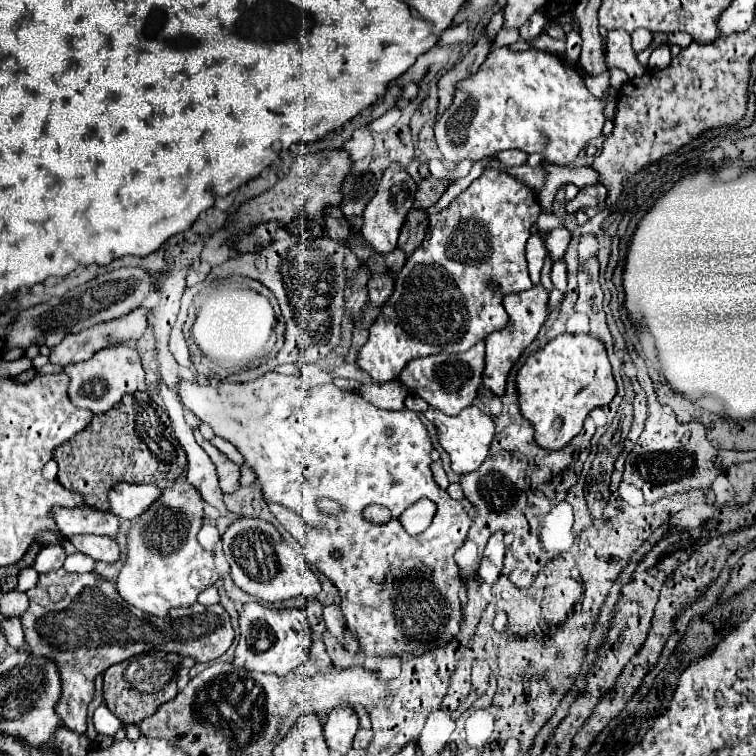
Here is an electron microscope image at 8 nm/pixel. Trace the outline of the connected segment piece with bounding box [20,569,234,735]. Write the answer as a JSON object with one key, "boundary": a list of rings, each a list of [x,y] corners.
{"boundary":[[[58,569],[40,575],[38,585],[26,591],[26,595],[30,607],[20,617],[26,633],[26,647],[30,655],[44,655],[58,663],[62,695],[56,713],[62,723],[78,735],[86,733],[86,707],[94,695],[94,677],[114,663],[154,649],[192,657],[196,663],[208,663],[226,653],[234,641],[230,615],[220,603],[210,607],[194,603],[170,611],[166,619],[156,619],[126,605],[126,601],[118,597],[114,583],[102,579],[98,573],[76,575]]]}

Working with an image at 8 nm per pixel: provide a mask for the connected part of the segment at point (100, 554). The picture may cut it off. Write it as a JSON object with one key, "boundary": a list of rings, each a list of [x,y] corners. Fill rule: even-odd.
{"boundary":[[[82,535],[82,537],[70,537],[70,543],[84,555],[92,557],[94,561],[102,563],[116,563],[120,559],[120,547],[110,537],[98,537],[98,535]]]}

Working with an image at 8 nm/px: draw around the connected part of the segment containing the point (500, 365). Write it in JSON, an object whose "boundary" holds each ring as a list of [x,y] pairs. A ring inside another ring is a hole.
{"boundary":[[[538,283],[528,291],[510,293],[504,297],[504,309],[510,319],[502,331],[486,337],[486,369],[484,369],[484,377],[482,377],[484,385],[496,395],[506,393],[506,379],[508,379],[510,369],[514,367],[514,363],[522,355],[522,351],[536,339],[536,335],[540,333],[540,329],[546,321],[546,317],[548,317],[548,291],[544,289],[542,283]]]}

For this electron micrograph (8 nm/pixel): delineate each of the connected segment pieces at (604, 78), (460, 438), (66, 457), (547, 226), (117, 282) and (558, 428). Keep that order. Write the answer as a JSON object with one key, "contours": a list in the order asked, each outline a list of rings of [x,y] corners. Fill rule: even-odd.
{"contours":[[[[604,71],[602,75],[596,75],[596,77],[586,77],[584,83],[596,99],[602,99],[610,87],[610,71]]],[[[472,405],[470,409],[464,409],[462,413],[450,417],[438,409],[428,409],[426,413],[426,419],[436,427],[438,431],[438,441],[440,445],[448,451],[450,455],[450,461],[452,461],[452,471],[458,473],[458,475],[466,475],[466,473],[472,473],[474,469],[478,469],[484,459],[488,457],[490,453],[490,445],[492,445],[492,439],[496,435],[496,429],[494,429],[494,421],[490,415],[486,415],[484,411],[480,411],[476,405]]],[[[144,391],[122,397],[114,409],[94,415],[90,425],[54,451],[58,481],[82,493],[86,503],[106,511],[110,489],[120,483],[160,483],[180,477],[186,465],[184,449],[170,435],[170,421]]],[[[542,211],[540,219],[538,219],[538,225],[540,225],[540,231],[551,231],[554,228],[564,227],[564,220],[555,215],[546,215]]],[[[122,267],[106,275],[100,275],[76,289],[70,289],[60,299],[50,299],[46,303],[20,311],[16,323],[8,331],[6,347],[22,347],[22,349],[26,349],[28,345],[56,347],[70,333],[80,333],[82,329],[96,325],[98,321],[110,321],[140,307],[142,301],[148,297],[148,293],[158,289],[158,281],[162,281],[162,277],[166,275],[148,273],[146,269],[140,267]]],[[[562,333],[554,337],[540,351],[530,355],[516,375],[516,387],[520,393],[520,411],[534,425],[536,429],[534,439],[538,439],[538,445],[542,443],[544,449],[564,447],[574,435],[580,433],[588,413],[596,407],[608,405],[616,395],[616,381],[612,375],[610,361],[606,357],[604,343],[592,335],[572,335],[572,333]]]]}

